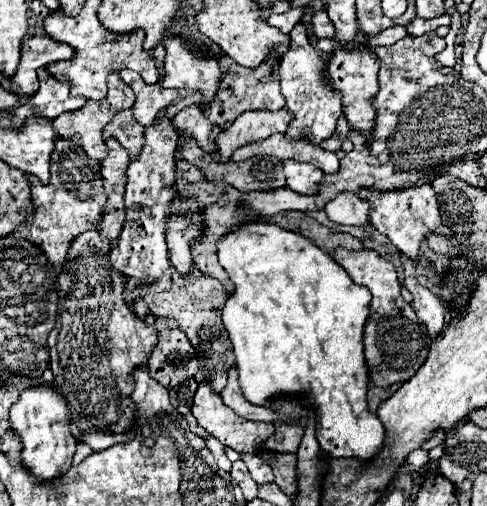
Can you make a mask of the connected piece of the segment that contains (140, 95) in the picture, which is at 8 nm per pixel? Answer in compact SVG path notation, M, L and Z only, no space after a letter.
M120 70L120 78L134 90L136 94L136 102L134 102L134 118L142 124L142 126L150 126L158 112L168 108L176 98L178 92L176 90L168 90L162 88L160 82L156 84L146 84L134 70Z

